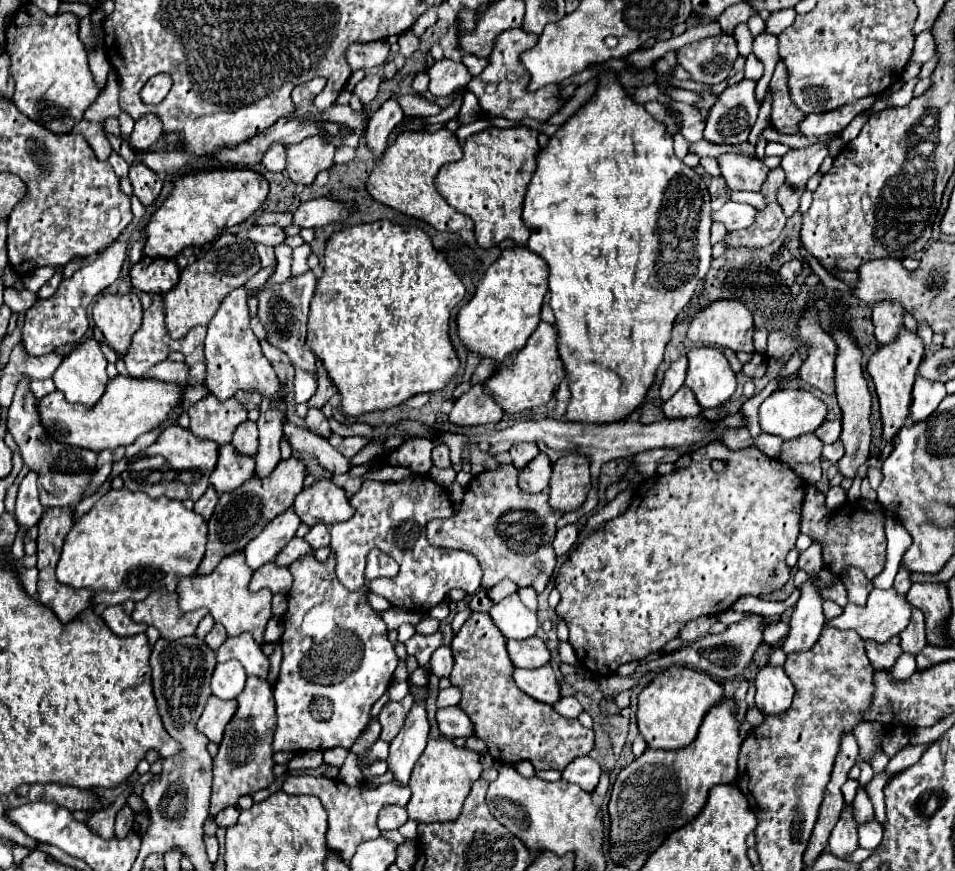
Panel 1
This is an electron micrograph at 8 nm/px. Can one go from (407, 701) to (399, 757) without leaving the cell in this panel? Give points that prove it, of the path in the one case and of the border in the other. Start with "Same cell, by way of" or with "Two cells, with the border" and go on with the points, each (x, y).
Two cells, with the border (389, 743), (392, 743), (392, 740), (402, 729), (406, 716), (410, 713), (415, 703)

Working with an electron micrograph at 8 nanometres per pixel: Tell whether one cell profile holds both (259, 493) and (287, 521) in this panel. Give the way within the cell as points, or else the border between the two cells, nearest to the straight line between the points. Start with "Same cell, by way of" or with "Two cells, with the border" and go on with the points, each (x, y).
Two cells, with the border (243, 551), (278, 514), (282, 514), (282, 512), (293, 507)

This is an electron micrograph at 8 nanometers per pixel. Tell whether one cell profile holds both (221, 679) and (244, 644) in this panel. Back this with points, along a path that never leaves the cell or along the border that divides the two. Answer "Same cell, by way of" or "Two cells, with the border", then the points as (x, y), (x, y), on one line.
Two cells, with the border (217, 662), (225, 662), (231, 659), (238, 660), (244, 667), (244, 670), (246, 670), (247, 675)

